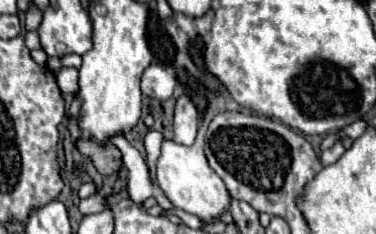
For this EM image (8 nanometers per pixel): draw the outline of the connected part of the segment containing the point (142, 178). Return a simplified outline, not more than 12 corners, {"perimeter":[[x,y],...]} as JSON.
{"perimeter":[[125,137],[109,141],[121,151],[129,169],[129,197],[143,203],[155,197],[163,209],[175,209],[149,181],[143,157]]}

